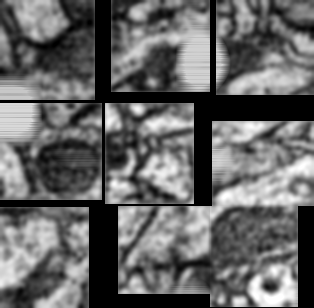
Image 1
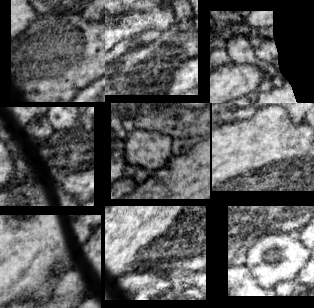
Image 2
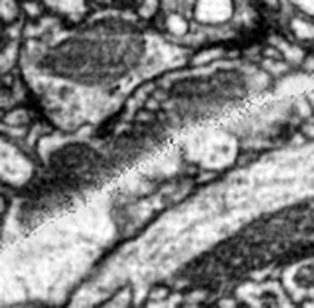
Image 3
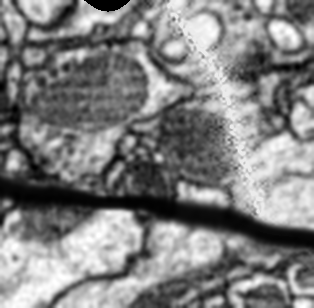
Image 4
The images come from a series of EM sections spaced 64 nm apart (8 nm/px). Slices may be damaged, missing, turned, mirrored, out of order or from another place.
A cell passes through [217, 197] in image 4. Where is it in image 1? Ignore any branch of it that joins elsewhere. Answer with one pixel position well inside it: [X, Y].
[170, 172]

